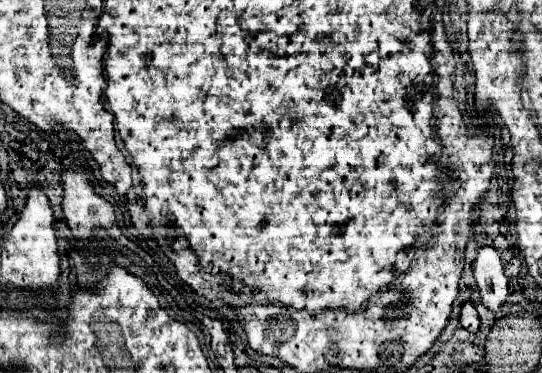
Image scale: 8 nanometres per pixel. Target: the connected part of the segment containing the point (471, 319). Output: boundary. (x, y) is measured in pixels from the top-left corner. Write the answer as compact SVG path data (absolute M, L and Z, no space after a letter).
M467 300L467 302L461 306L459 322L461 322L461 326L467 328L469 332L477 332L477 330L479 330L479 316L477 316L477 310L475 310L475 306L471 304L471 300Z

